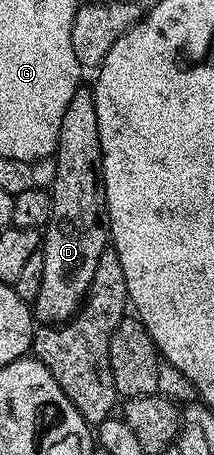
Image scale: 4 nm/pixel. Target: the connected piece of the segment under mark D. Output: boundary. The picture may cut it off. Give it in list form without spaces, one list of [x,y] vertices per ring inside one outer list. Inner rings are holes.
[[[79,87],[72,103],[68,103],[64,119],[60,119],[58,148],[52,164],[52,215],[40,241],[40,251],[44,255],[44,279],[40,283],[40,295],[36,295],[32,302],[32,313],[42,323],[66,323],[85,301],[92,275],[96,275],[96,263],[100,263],[100,255],[108,248],[106,190],[100,176],[102,148],[93,88]]]

